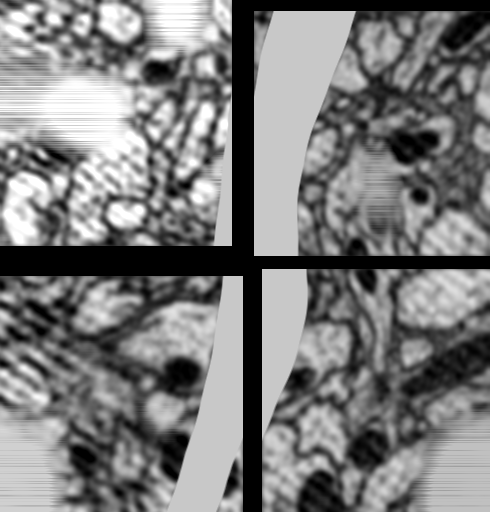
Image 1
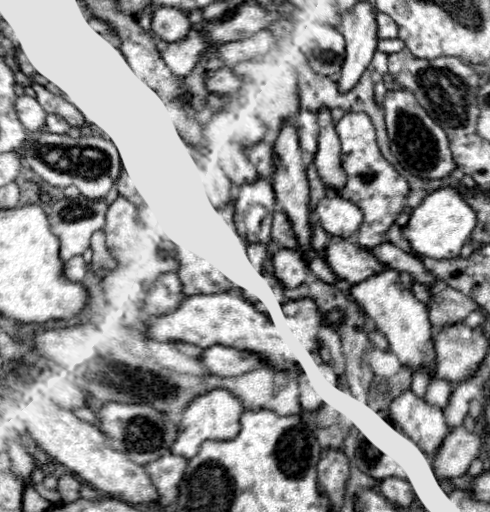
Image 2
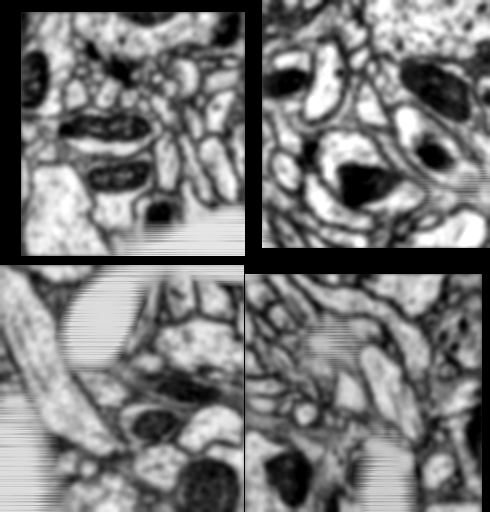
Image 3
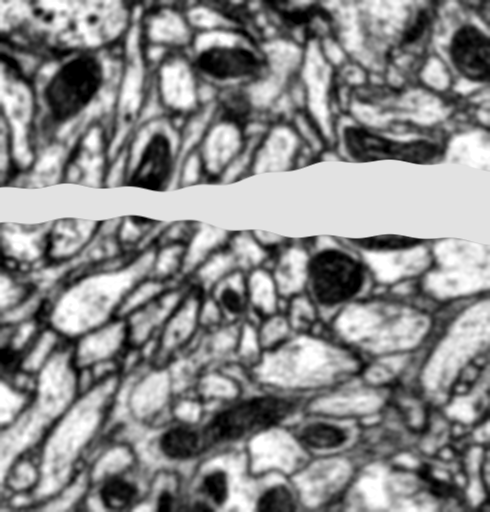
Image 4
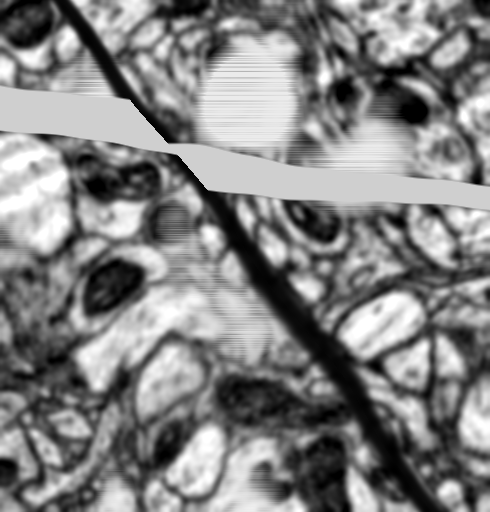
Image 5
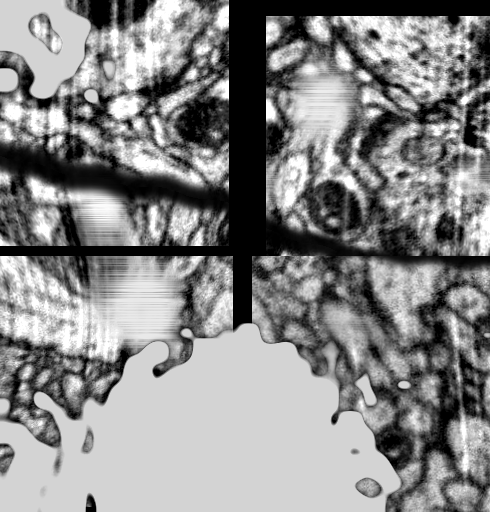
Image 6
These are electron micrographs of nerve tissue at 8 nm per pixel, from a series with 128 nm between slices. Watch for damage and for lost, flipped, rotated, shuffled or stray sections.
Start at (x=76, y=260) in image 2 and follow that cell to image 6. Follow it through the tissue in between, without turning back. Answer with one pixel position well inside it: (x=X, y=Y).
(x=46, y=222)

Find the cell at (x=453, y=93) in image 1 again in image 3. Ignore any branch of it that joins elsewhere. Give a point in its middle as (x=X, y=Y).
(x=108, y=98)

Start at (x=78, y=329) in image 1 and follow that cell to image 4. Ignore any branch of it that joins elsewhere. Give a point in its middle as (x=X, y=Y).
(x=64, y=442)

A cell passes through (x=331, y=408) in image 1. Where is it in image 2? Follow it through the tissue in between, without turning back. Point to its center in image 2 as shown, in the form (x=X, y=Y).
(x=215, y=416)

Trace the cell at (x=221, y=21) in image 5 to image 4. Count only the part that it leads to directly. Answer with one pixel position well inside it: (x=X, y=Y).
(x=201, y=17)

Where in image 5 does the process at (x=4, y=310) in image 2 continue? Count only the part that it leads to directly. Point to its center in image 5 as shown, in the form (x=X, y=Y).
(x=23, y=171)

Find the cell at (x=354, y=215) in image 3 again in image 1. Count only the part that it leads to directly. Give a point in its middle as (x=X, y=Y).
(x=164, y=114)

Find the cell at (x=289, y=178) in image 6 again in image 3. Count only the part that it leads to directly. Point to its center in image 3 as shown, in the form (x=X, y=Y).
(x=330, y=65)

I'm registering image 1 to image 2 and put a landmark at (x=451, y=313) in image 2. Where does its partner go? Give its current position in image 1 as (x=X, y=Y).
(x=15, y=349)

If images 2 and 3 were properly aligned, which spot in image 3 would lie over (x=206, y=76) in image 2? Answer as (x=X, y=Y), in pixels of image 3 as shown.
(x=201, y=96)

